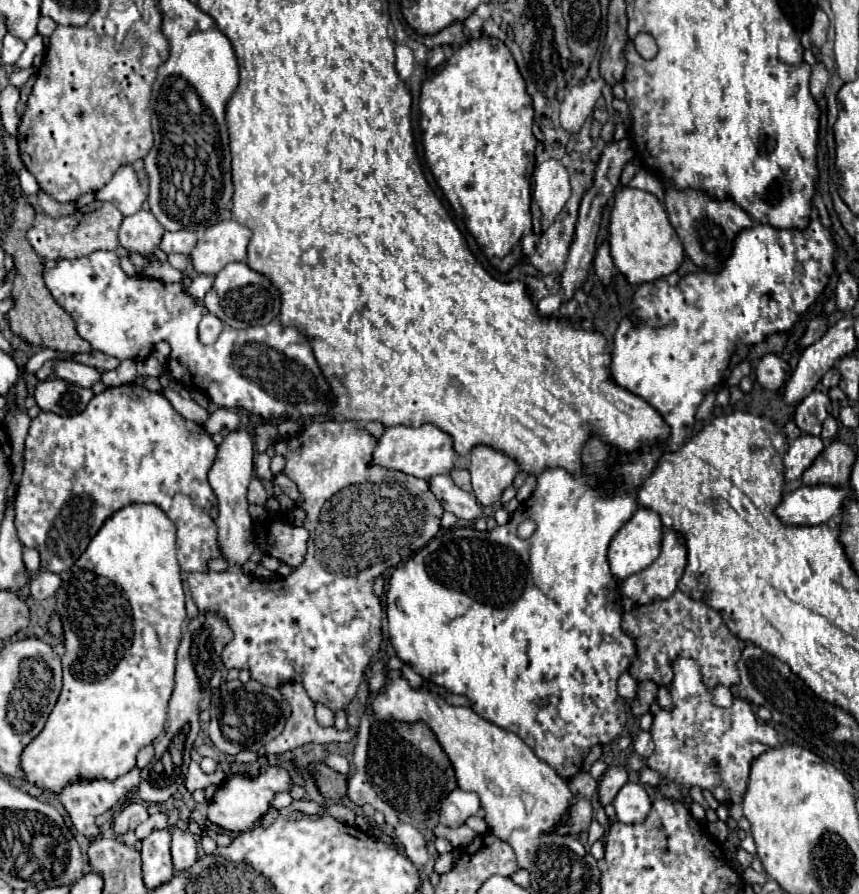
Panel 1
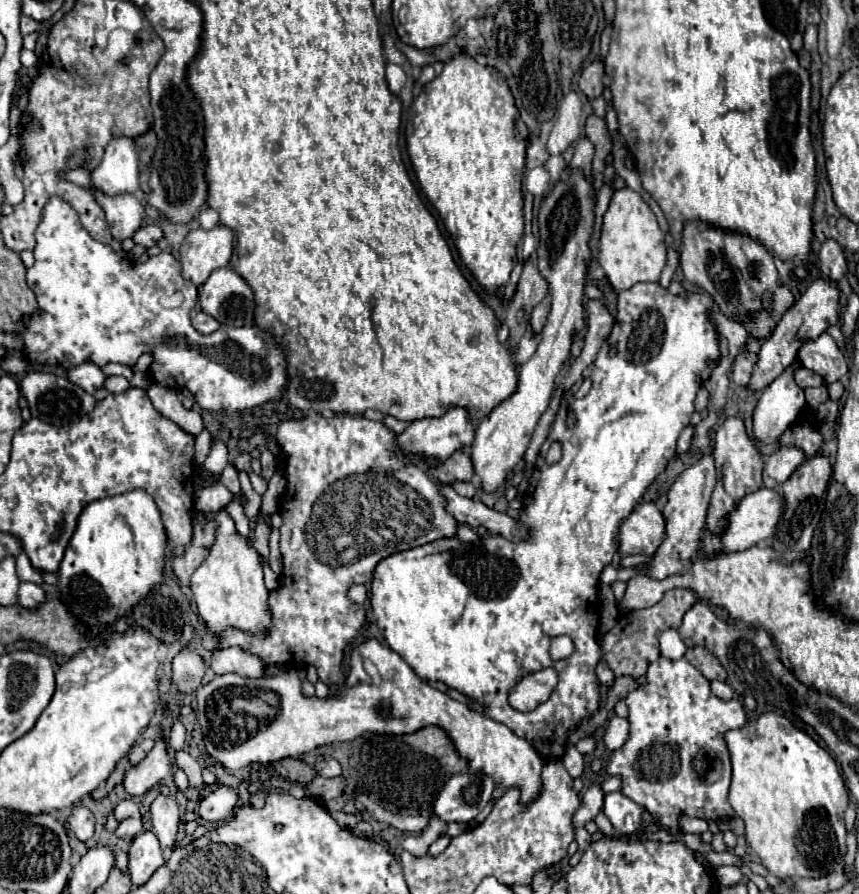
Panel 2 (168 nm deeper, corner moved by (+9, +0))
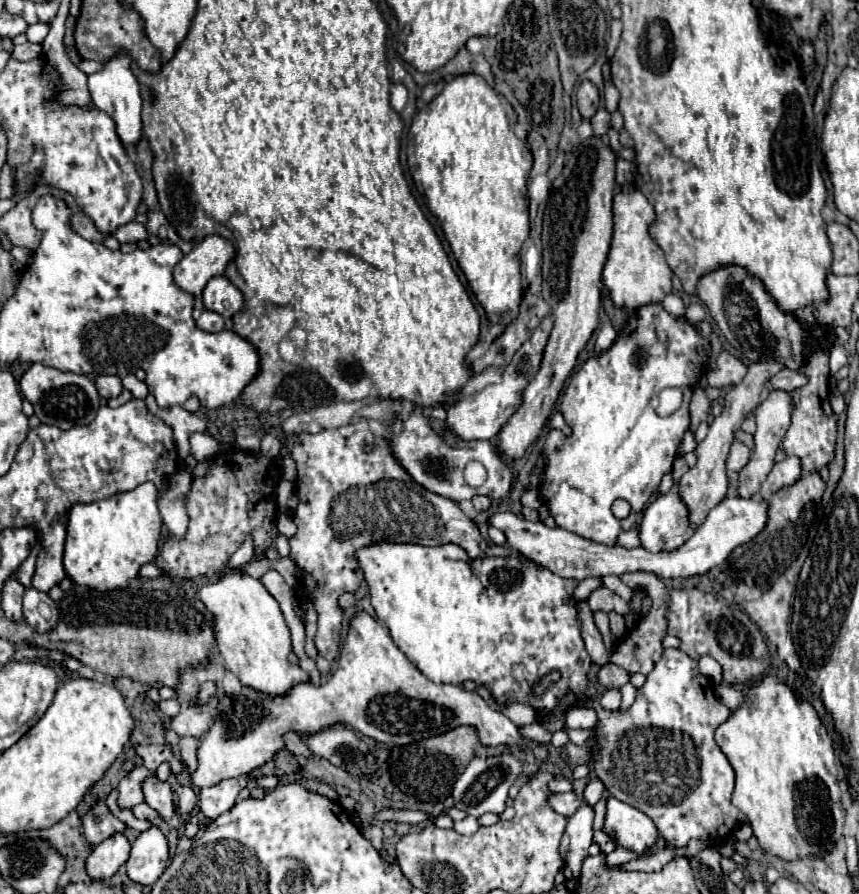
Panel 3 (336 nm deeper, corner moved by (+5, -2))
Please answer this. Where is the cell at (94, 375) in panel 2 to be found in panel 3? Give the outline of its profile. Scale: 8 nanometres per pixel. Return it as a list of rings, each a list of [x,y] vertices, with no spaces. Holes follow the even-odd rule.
[[[99,376],[95,380],[97,388],[99,388],[99,394],[103,398],[117,398],[121,392],[123,392],[123,386],[121,386],[121,378],[119,376]]]

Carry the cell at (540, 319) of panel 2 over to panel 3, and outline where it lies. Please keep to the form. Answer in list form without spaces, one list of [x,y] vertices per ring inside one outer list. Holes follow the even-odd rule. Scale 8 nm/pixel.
[[[547,316],[537,326],[533,336],[515,352],[513,360],[505,368],[503,380],[499,384],[491,384],[483,392],[479,392],[477,396],[463,398],[459,404],[455,404],[447,410],[447,426],[459,438],[463,438],[463,440],[489,440],[489,438],[495,438],[499,434],[499,430],[503,428],[503,424],[521,408],[521,392],[525,390],[525,386],[537,374],[537,368],[541,364],[543,350],[545,350],[545,344],[549,340],[551,328],[553,328],[553,316]]]

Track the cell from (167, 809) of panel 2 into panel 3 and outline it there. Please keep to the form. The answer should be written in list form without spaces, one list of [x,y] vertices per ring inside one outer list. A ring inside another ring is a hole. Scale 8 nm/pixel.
[[[155,774],[145,778],[143,782],[143,794],[145,794],[145,802],[155,808],[159,812],[161,818],[169,820],[175,814],[175,806],[173,806],[173,790],[169,782],[161,782]]]

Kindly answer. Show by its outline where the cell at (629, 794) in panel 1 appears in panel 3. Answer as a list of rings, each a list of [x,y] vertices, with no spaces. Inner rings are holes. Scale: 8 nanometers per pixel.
[[[617,798],[607,800],[603,832],[609,834],[617,846],[641,856],[651,856],[651,848],[659,840],[659,830],[653,820]]]

